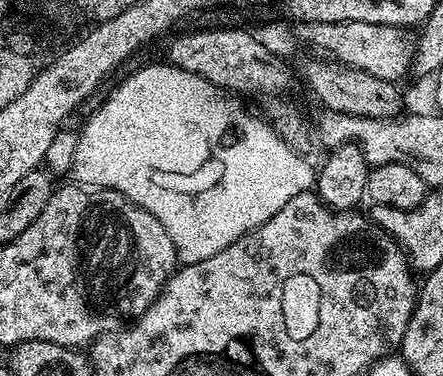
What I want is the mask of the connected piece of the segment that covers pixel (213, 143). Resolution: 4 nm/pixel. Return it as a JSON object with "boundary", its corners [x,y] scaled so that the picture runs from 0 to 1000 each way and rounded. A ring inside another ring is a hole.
{"boundary":[[[375,162],[341,168],[334,178],[323,178],[316,189],[300,191],[298,199],[208,301],[205,319],[201,319],[190,338],[183,338],[174,407],[169,410],[165,439],[160,441],[167,484],[208,503],[217,497],[246,497],[253,508],[273,513],[284,529],[307,540],[318,556],[345,566],[345,577],[354,577],[354,588],[363,588],[363,598],[372,604],[372,620],[381,620],[402,686],[411,691],[415,702],[463,694],[463,684],[481,684],[481,673],[499,673],[499,662],[526,652],[526,641],[546,636],[549,628],[560,625],[571,606],[589,601],[598,588],[607,588],[607,577],[616,577],[616,566],[625,566],[625,556],[634,556],[652,535],[661,535],[661,524],[670,524],[670,513],[702,508],[711,495],[713,471],[713,457],[707,452],[707,444],[700,444],[700,439],[684,426],[691,420],[686,420],[677,404],[664,402],[664,396],[621,351],[609,324],[594,319],[591,327],[580,309],[564,306],[558,295],[546,295],[528,269],[533,271],[528,261],[506,250],[497,234],[483,231],[472,215],[463,215],[463,205],[454,205],[445,194],[427,194],[406,178],[393,178],[388,168]]]}

